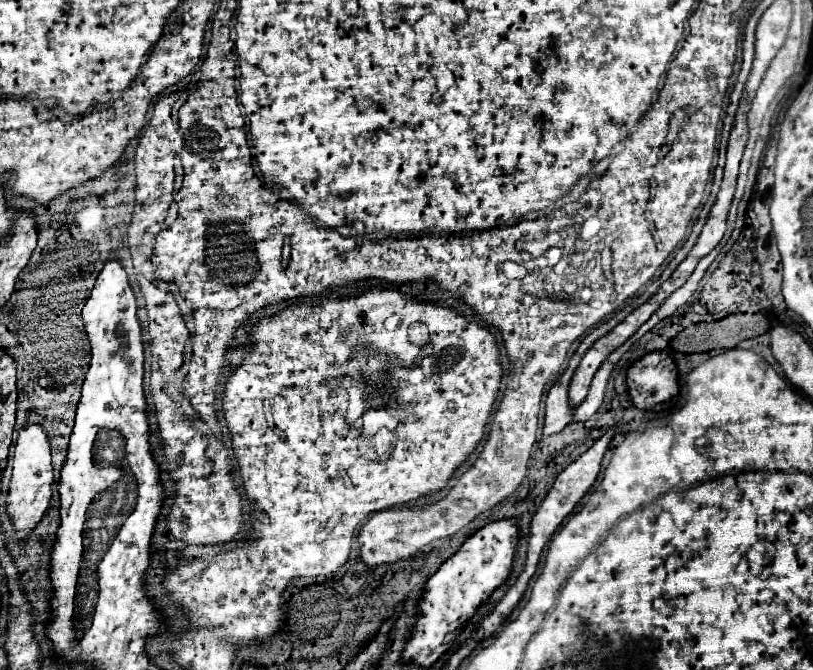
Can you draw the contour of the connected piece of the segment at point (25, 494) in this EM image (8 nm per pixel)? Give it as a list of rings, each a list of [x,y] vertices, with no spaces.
[[[27,425],[21,429],[17,443],[15,443],[15,455],[13,455],[13,477],[9,485],[9,497],[7,497],[7,513],[13,519],[13,525],[17,529],[17,537],[23,539],[27,533],[41,521],[45,509],[49,507],[53,491],[53,465],[51,465],[51,443],[47,437],[47,431],[43,425]]]

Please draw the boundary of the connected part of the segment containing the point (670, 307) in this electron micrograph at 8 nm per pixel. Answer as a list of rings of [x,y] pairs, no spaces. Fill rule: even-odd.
[[[695,269],[693,271],[693,275],[687,279],[687,283],[681,287],[681,289],[677,289],[653,315],[651,315],[651,319],[647,321],[647,323],[643,323],[645,327],[655,327],[661,319],[665,319],[665,317],[669,317],[679,305],[683,305],[693,293],[695,293],[695,289],[697,289],[697,283],[699,283],[699,279],[703,277],[703,273],[705,273],[707,269]]]

